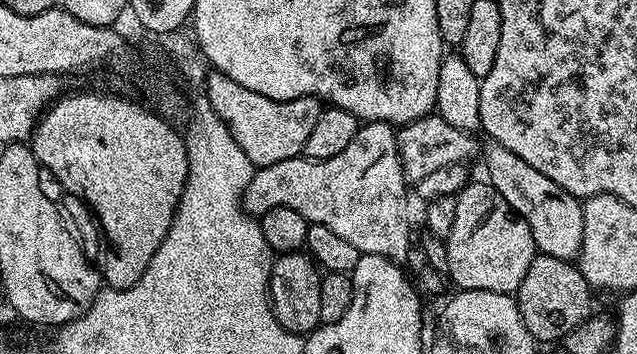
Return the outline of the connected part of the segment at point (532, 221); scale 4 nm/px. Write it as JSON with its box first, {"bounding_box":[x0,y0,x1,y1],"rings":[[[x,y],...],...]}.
{"bounding_box":[482,139,582,261],"rings":[[[488,139],[482,145],[484,165],[488,168],[487,180],[506,199],[506,203],[517,217],[522,218],[526,227],[530,227],[530,235],[534,235],[534,243],[540,253],[550,255],[554,259],[572,261],[574,247],[582,243],[582,211],[581,198],[570,195],[554,179],[546,179],[542,171],[530,167],[526,159],[518,159],[514,151],[506,151],[502,143]]]}

